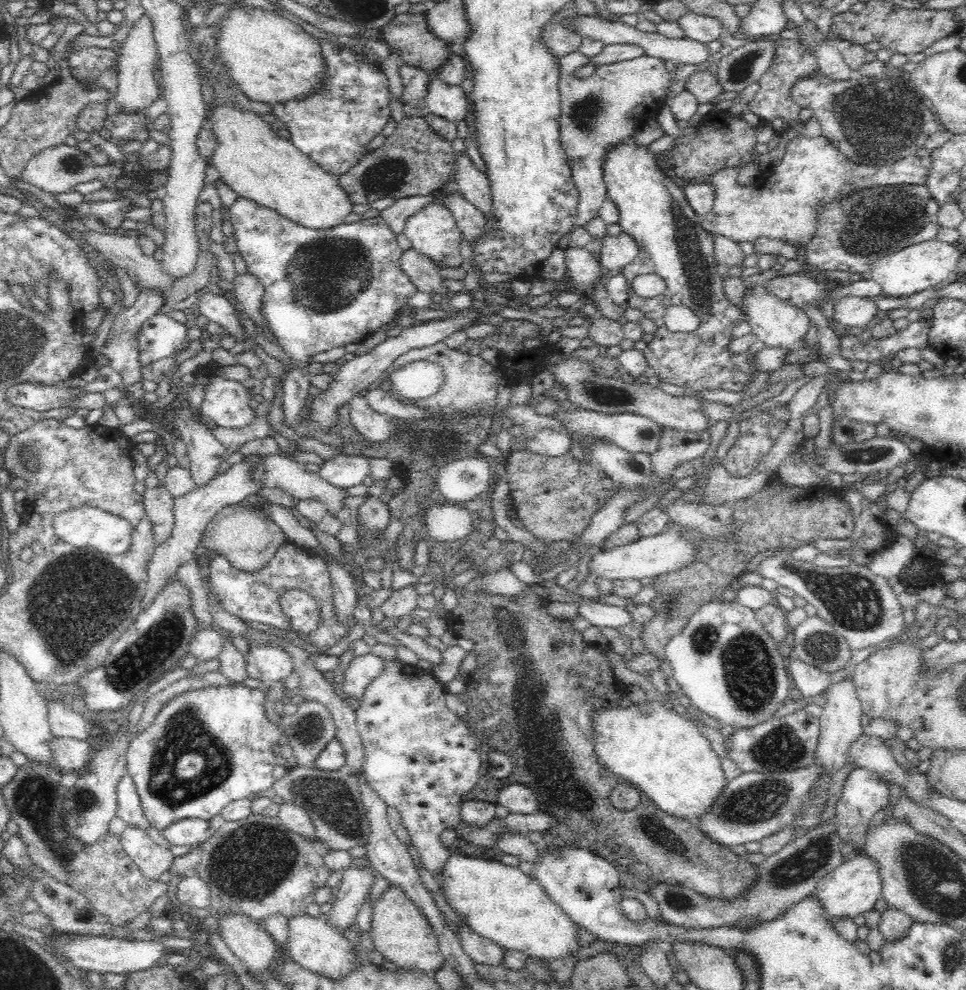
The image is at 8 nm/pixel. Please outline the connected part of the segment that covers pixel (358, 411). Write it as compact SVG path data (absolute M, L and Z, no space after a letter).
M360 393L354 394L348 405L351 423L368 440L382 442L394 430L394 421L386 415L376 413L366 396Z

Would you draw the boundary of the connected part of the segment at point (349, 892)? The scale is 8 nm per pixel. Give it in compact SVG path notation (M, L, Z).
M350 864L342 871L340 892L336 898L332 898L330 911L321 914L321 918L340 934L345 934L352 927L357 927L356 914L373 888L375 879L368 868L352 867Z

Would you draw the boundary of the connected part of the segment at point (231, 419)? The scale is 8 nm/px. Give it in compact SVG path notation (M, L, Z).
M220 367L213 368L212 382L198 409L200 421L215 422L224 428L244 428L252 424L258 413L249 406L252 396L246 391L243 383L228 380L220 374Z

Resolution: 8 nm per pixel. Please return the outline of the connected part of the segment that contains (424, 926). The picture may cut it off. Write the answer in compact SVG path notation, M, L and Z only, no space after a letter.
M389 885L375 900L370 926L369 935L374 948L385 958L387 967L395 965L434 973L443 966L444 955L440 950L438 937L434 934L434 928L428 922L427 916L407 898L400 887Z

